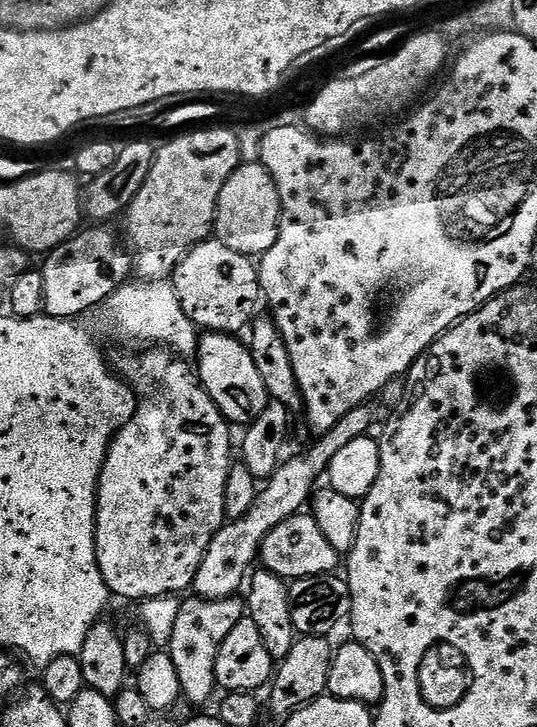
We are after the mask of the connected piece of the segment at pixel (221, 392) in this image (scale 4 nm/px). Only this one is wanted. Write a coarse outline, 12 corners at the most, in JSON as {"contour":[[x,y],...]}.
{"contour":[[205,331],[194,368],[229,425],[266,410],[243,339]]}

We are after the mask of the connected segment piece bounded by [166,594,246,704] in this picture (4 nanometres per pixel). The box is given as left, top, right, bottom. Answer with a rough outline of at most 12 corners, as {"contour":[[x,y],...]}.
{"contour":[[180,600],[166,651],[185,701],[217,695],[216,659],[245,601]]}

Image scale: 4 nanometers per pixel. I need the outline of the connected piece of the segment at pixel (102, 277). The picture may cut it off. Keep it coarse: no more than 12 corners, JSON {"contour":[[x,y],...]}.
{"contour":[[85,227],[43,257],[43,315],[80,318],[133,275],[129,249]]}

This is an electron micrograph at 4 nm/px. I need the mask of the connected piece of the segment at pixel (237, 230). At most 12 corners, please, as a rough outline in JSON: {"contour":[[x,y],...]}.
{"contour":[[241,163],[218,198],[215,239],[259,258],[278,238],[280,195]]}

